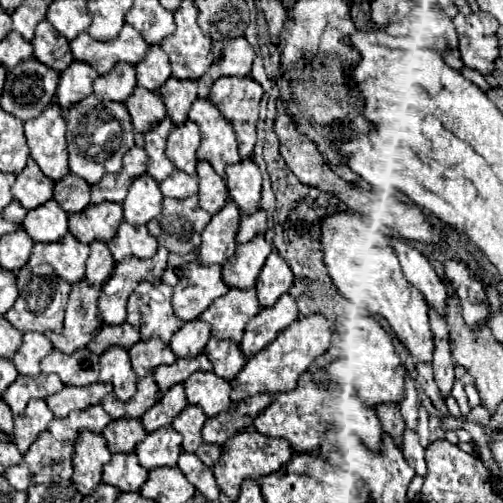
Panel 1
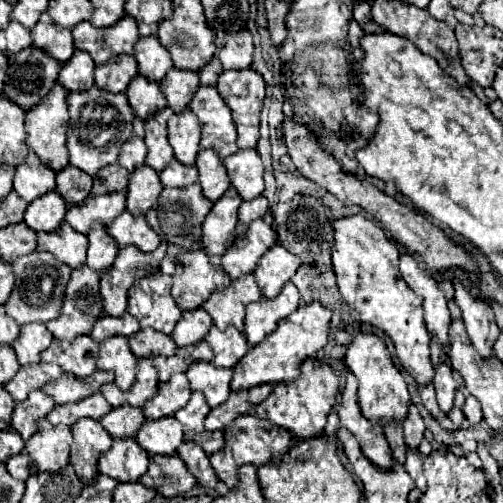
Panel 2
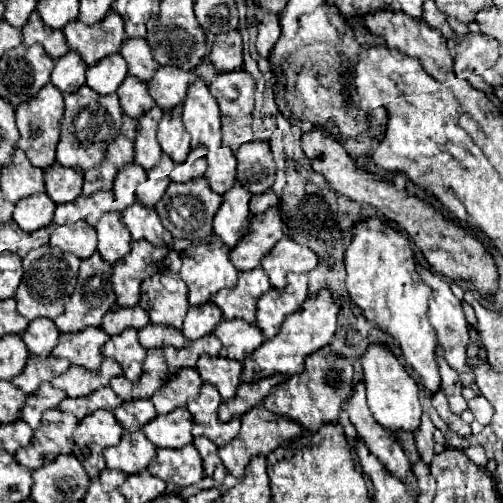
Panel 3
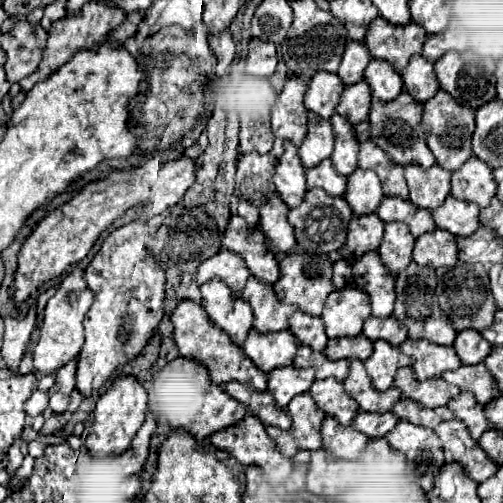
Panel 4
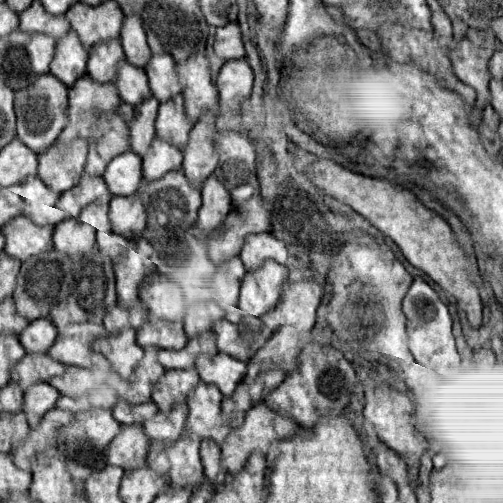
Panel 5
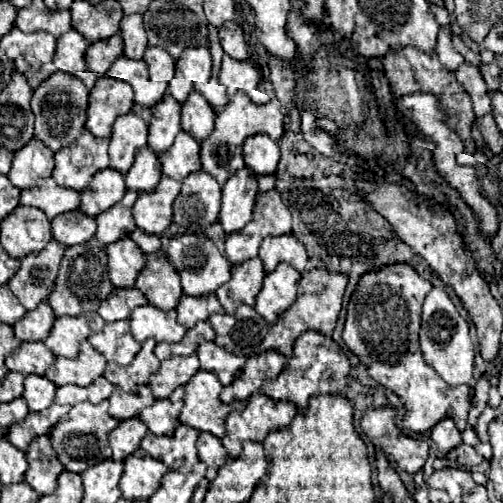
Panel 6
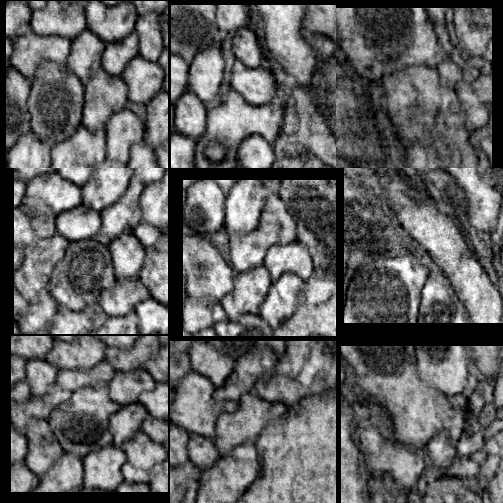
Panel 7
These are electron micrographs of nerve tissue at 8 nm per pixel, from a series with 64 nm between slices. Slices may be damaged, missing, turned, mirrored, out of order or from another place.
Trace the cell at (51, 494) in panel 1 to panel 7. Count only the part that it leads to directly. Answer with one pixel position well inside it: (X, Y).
(43, 449)

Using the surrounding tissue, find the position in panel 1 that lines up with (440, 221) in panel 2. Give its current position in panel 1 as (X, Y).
(441, 214)

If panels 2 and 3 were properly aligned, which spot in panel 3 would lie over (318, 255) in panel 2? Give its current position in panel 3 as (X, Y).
(328, 252)

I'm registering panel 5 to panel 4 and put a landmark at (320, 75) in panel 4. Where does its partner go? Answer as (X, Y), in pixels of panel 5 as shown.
(169, 59)

